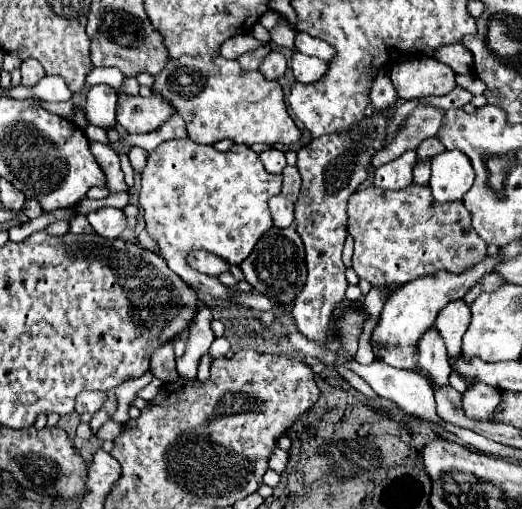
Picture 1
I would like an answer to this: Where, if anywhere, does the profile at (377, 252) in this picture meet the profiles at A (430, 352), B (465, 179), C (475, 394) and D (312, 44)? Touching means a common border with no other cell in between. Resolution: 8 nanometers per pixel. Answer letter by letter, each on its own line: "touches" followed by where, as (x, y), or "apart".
A: apart
B: touches (440, 201)
C: apart
D: apart

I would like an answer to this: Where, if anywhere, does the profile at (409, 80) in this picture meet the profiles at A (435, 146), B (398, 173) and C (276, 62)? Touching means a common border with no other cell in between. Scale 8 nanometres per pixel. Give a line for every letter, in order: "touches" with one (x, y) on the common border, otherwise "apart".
A: apart
B: apart
C: apart

